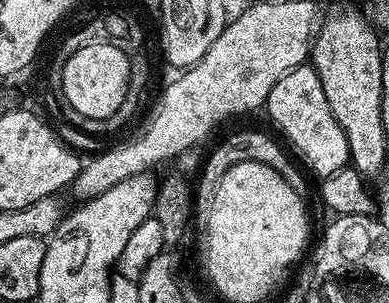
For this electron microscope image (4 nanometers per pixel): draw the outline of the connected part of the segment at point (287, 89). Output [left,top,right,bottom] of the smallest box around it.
[267,65,349,177]

